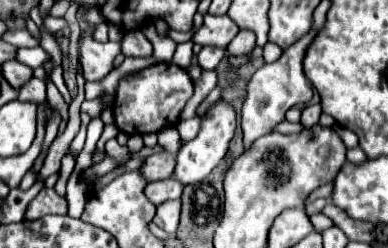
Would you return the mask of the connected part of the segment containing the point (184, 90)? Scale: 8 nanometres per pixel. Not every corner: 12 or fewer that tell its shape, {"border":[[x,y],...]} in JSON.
{"border":[[175,64],[121,78],[115,124],[127,136],[179,122],[193,80]]}

